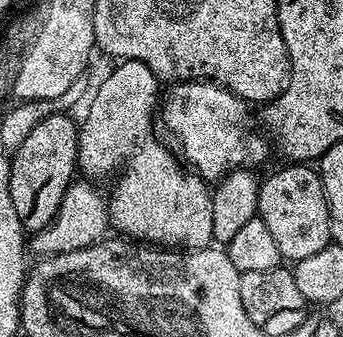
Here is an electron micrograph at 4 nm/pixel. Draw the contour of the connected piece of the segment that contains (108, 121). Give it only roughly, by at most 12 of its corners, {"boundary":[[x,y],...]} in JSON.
{"boundary":[[123,60],[79,123],[77,167],[122,170],[127,237],[213,241],[209,185],[159,142],[160,81]]}

